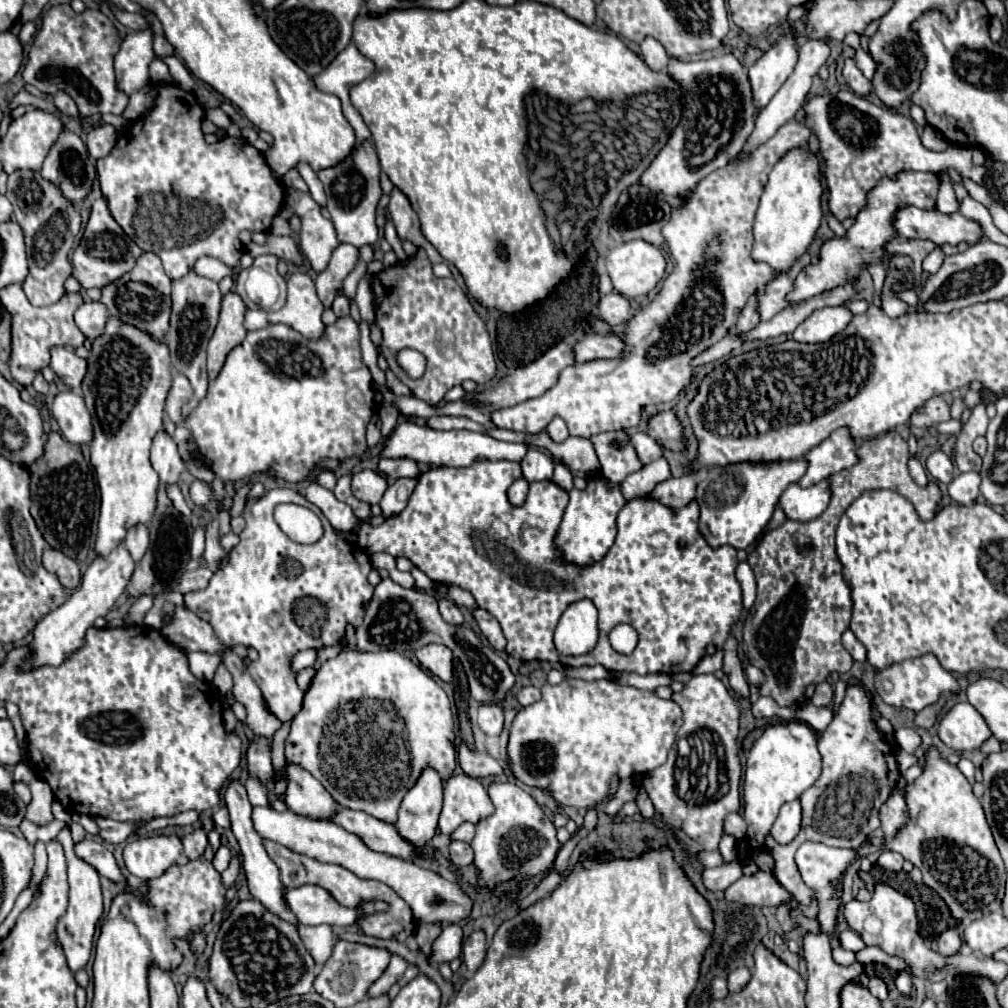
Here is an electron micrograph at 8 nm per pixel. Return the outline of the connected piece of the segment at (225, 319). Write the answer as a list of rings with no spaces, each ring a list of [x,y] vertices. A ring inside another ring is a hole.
[[[228,292],[226,296],[222,296],[220,322],[208,344],[208,378],[210,380],[214,380],[222,370],[228,352],[246,338],[244,312],[246,312],[246,304],[236,292]]]

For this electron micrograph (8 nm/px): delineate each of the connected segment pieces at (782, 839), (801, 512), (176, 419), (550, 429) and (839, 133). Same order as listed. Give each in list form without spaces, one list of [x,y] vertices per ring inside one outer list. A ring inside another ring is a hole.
[[[800,800],[786,802],[780,808],[780,814],[770,830],[774,840],[780,844],[788,844],[798,832],[800,832],[800,820],[802,820],[802,810],[800,810]]]
[[[820,480],[810,488],[802,488],[800,484],[790,484],[780,498],[780,506],[784,508],[790,520],[810,522],[818,518],[830,502],[830,482]]]
[[[174,374],[172,378],[172,386],[168,390],[168,398],[166,398],[166,414],[170,416],[170,420],[174,424],[182,422],[182,406],[192,398],[192,388],[190,382],[186,380],[186,376],[182,374]]]
[[[554,418],[548,426],[546,426],[546,432],[548,436],[554,440],[554,442],[564,442],[570,434],[568,434],[568,428],[566,428],[566,422],[562,418]]]
[[[840,90],[838,94],[812,96],[804,104],[802,124],[814,132],[818,138],[818,154],[824,158],[824,180],[828,188],[828,208],[842,222],[854,218],[866,194],[880,178],[896,176],[900,170],[918,172],[940,172],[942,168],[956,170],[962,178],[970,178],[980,186],[990,186],[996,178],[986,166],[974,166],[972,148],[950,144],[944,152],[934,152],[924,148],[916,132],[914,120],[894,112],[886,106],[876,106],[866,98],[856,96],[850,90]]]

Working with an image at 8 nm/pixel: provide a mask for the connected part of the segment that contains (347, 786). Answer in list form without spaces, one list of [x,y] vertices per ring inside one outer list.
[[[344,648],[336,658],[326,660],[318,668],[304,694],[302,710],[292,718],[284,752],[288,762],[308,770],[344,808],[362,810],[394,824],[402,796],[414,786],[414,780],[418,780],[426,764],[444,778],[452,776],[456,768],[452,728],[454,718],[444,688],[408,656],[394,650],[358,652]]]

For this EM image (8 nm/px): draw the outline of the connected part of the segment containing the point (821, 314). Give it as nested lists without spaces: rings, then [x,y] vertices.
[[[826,306],[820,310],[814,310],[794,332],[792,338],[796,342],[826,342],[838,332],[842,332],[850,320],[852,312],[846,306]]]

